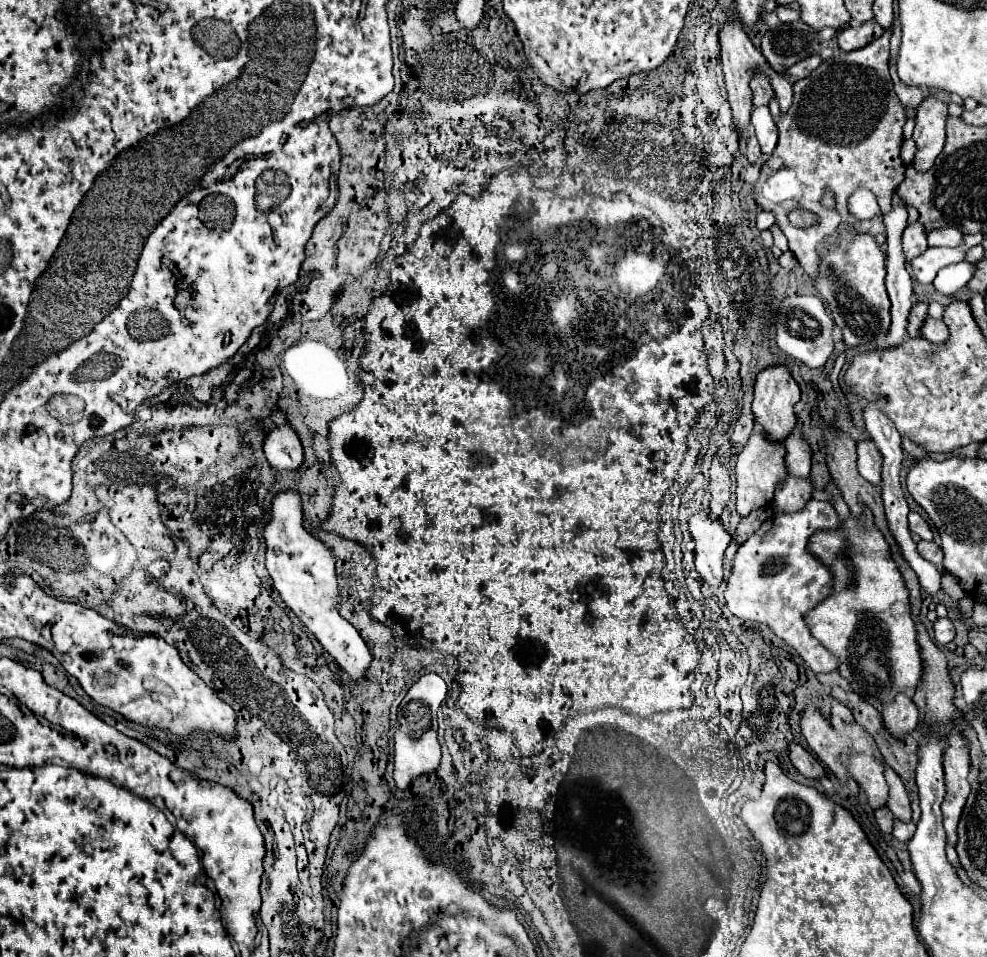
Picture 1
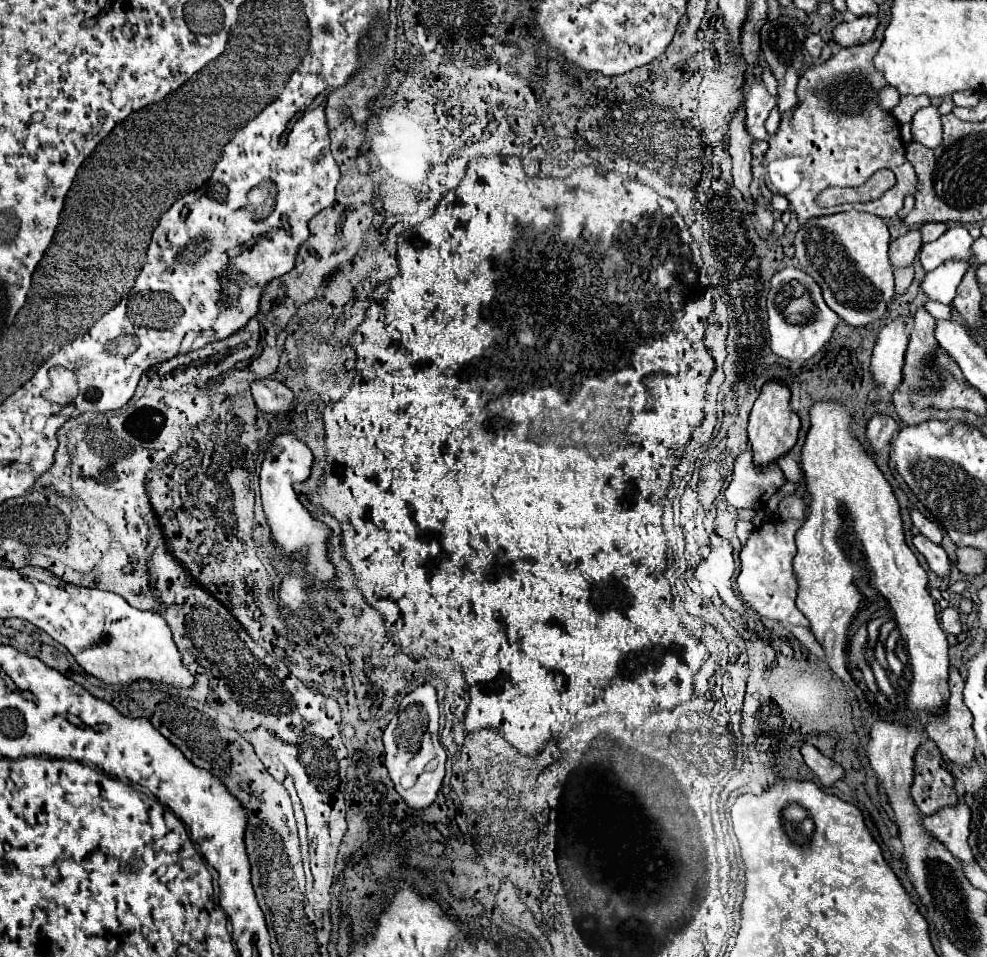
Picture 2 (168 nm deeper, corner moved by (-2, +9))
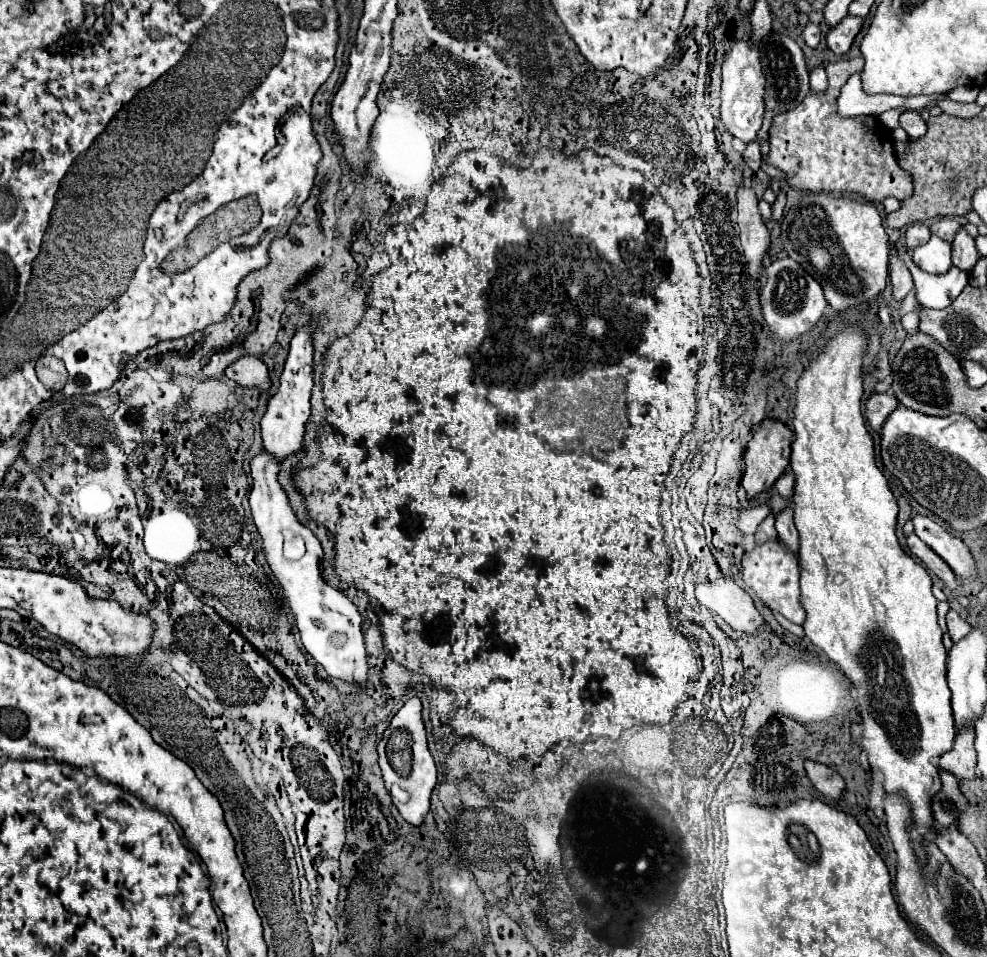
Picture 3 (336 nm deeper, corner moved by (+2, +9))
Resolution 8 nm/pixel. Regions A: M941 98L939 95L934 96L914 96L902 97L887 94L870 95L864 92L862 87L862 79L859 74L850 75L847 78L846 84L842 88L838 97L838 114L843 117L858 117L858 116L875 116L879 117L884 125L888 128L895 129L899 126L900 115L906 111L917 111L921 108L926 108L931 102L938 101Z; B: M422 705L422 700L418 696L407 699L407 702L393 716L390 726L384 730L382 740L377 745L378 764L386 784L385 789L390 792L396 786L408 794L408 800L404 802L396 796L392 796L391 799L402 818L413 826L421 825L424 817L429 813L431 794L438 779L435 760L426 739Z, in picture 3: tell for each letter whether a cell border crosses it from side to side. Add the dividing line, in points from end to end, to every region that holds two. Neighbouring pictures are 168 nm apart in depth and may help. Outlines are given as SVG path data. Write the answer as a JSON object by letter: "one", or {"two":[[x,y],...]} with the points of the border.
{"A":{"two":[[907,110],[900,106],[893,107],[878,116]]},"B":"one"}

